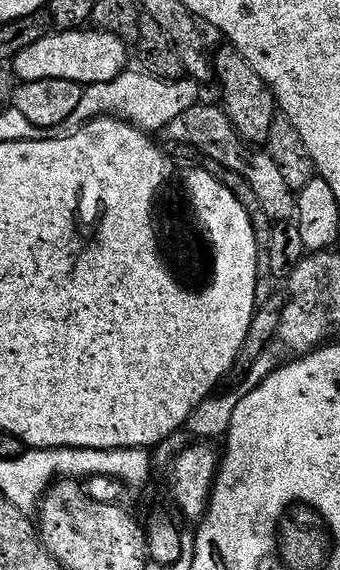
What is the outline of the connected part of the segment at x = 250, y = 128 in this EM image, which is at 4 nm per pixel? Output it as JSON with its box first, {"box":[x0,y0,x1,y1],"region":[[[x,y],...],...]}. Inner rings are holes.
{"box":[213,43,277,147],"region":[[[229,43],[220,44],[214,50],[213,64],[217,85],[223,88],[221,108],[226,111],[227,118],[233,123],[233,127],[239,132],[241,139],[245,139],[255,147],[266,146],[269,131],[277,116],[275,94],[263,82],[261,75],[257,75],[257,71],[253,71],[253,67],[249,67],[245,55],[241,55],[241,51],[237,51]]]}

